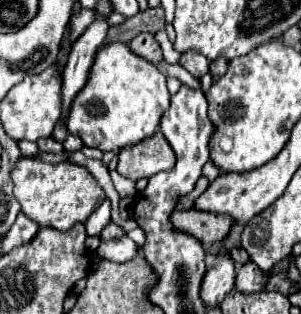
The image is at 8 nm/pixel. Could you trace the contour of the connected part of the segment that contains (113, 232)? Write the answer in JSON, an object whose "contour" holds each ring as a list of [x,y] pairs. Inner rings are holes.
{"contour":[[[109,222],[105,228],[103,228],[103,232],[101,232],[101,238],[105,240],[105,242],[109,242],[109,240],[113,240],[113,238],[119,238],[119,236],[123,236],[125,234],[125,230],[119,226],[119,224],[115,224],[115,222]]]}

